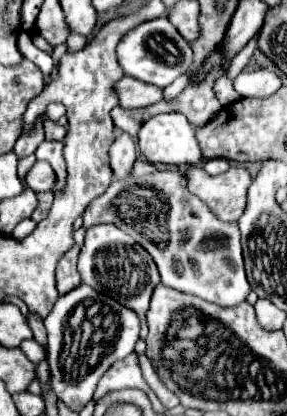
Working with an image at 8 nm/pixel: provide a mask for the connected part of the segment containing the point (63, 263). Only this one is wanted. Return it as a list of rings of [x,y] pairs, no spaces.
[[[75,245],[59,261],[57,265],[57,291],[59,293],[69,293],[69,289],[75,289],[77,285],[81,285],[81,275],[77,273],[77,257],[79,257],[79,247]]]

